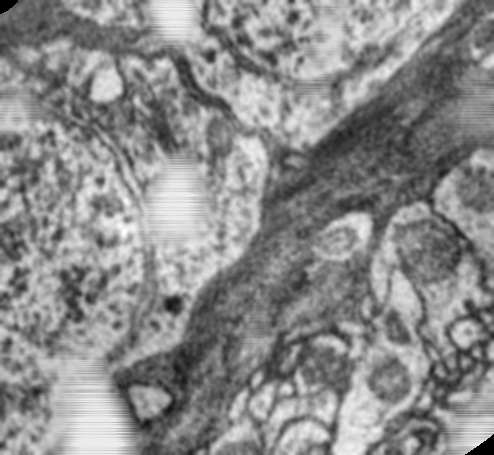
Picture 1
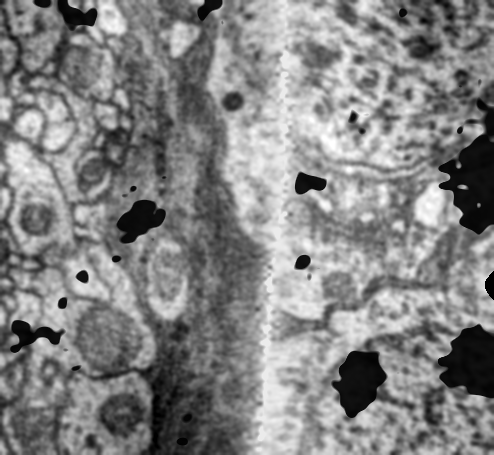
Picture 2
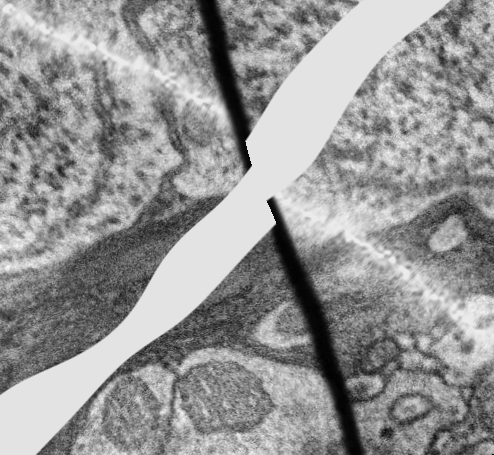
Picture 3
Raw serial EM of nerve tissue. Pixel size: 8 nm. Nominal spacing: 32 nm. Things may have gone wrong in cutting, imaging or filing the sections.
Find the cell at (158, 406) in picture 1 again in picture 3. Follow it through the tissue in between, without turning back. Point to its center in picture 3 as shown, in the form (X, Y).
(451, 233)

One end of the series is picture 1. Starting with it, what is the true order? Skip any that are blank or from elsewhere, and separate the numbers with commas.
1, 2, 3

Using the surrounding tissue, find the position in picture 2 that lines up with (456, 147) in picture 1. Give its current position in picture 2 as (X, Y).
(163, 426)

